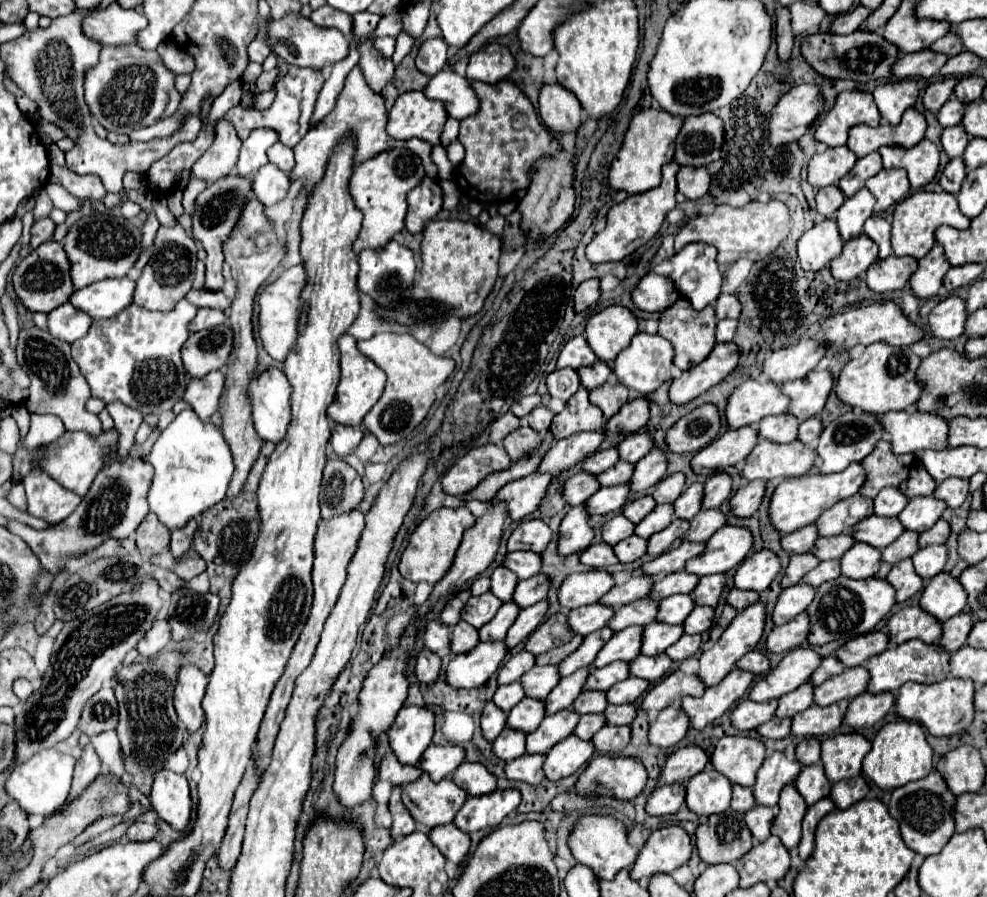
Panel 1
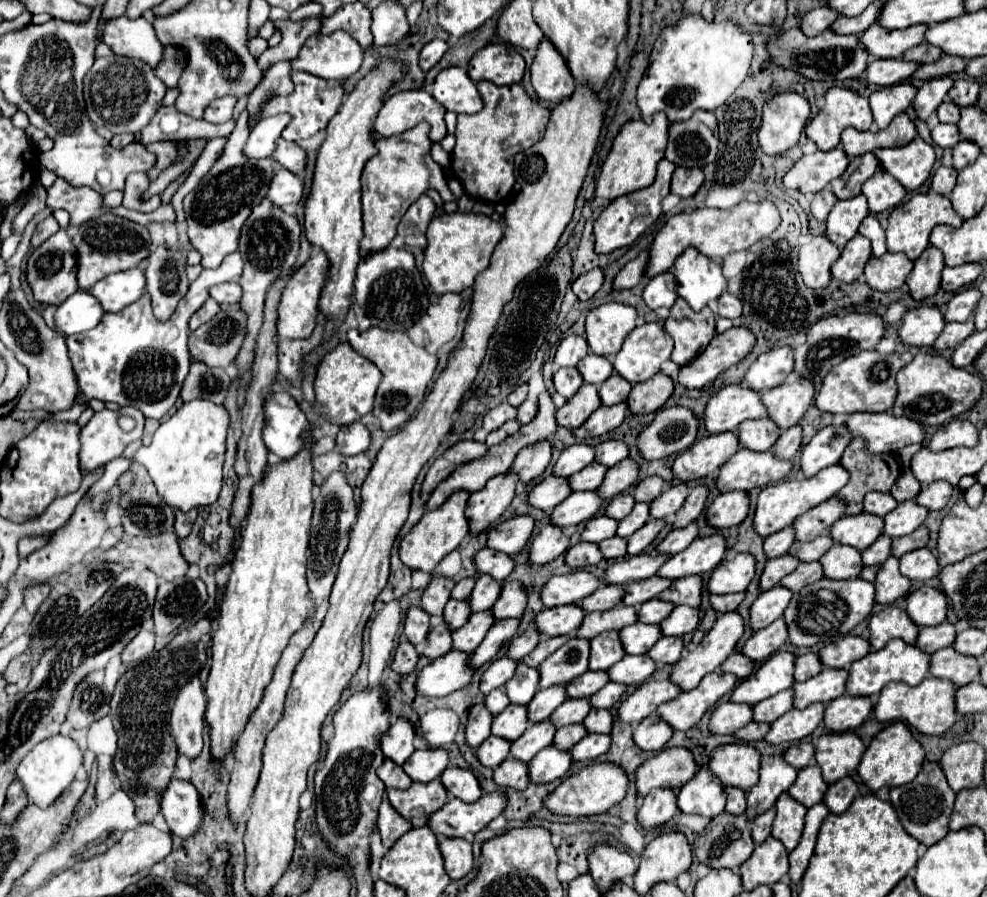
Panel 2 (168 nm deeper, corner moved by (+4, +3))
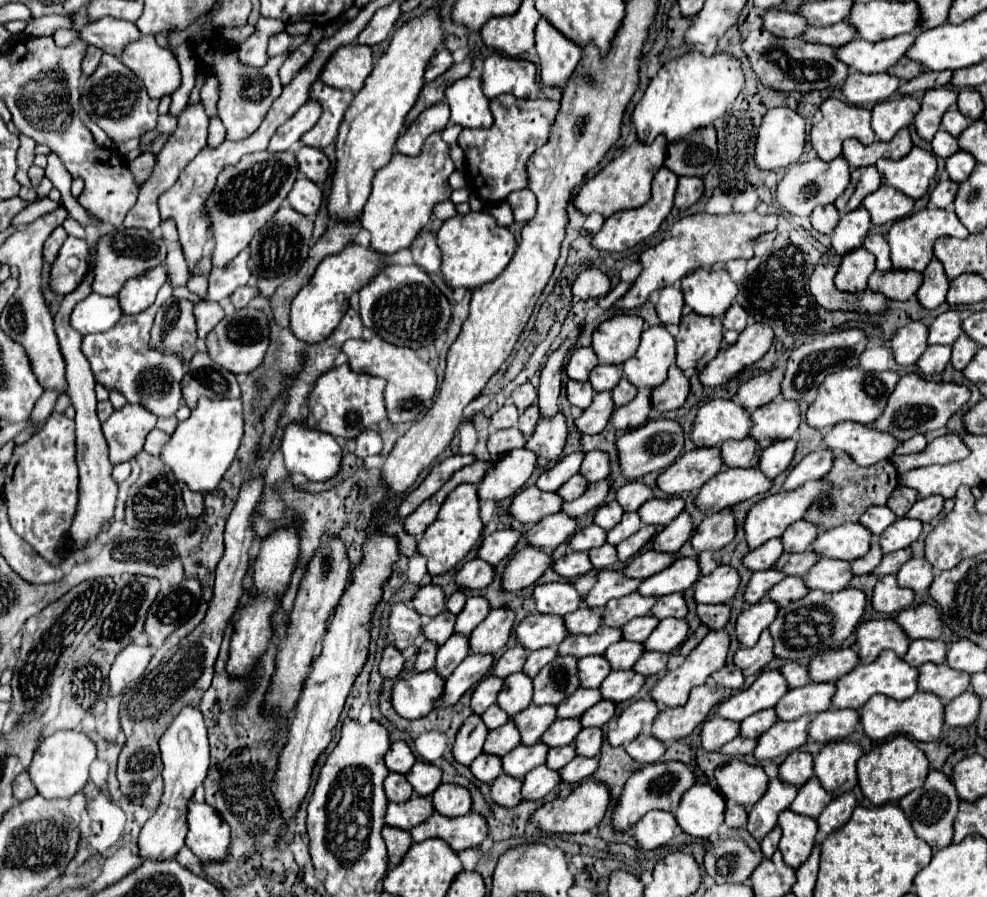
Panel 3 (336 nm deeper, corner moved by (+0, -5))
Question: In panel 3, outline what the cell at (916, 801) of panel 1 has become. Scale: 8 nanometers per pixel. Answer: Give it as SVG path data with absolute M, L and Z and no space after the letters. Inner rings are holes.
M929 771L929 777L925 781L925 785L921 789L911 791L911 795L905 795L899 801L899 807L905 811L905 815L909 817L915 833L931 845L933 851L945 849L947 845L951 845L953 839L953 819L957 815L957 805L959 805L959 795L951 783L951 779L941 773L941 771Z

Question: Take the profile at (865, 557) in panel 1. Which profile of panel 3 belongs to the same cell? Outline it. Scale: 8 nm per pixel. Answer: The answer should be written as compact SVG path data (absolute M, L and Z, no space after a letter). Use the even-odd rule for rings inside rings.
M819 559L811 571L805 575L805 585L809 589L821 589L821 591L837 591L847 587L847 583L853 579L851 567L847 561L835 561L835 559Z

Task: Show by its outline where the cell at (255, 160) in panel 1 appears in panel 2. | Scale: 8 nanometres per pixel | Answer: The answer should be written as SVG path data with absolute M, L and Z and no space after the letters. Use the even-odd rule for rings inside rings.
M275 115L261 119L249 133L249 139L243 147L243 155L247 159L263 159L271 157L275 151L275 141L281 137L281 131L289 123L289 115Z

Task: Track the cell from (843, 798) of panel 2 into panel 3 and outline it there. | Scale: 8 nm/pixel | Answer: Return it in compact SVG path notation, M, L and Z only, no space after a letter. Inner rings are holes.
M851 791L843 793L843 795L835 797L835 799L831 799L831 803L823 809L823 815L819 815L819 819L817 819L819 829L825 835L841 829L843 823L849 821L853 809L855 809L855 795Z

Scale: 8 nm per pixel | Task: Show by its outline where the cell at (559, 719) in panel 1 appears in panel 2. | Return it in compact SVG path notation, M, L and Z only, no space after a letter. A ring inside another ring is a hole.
M549 719L541 721L541 723L533 723L531 731L527 729L517 741L513 741L511 757L529 763L541 749L545 749L547 745L553 743L555 731L557 729L555 729L555 725Z

